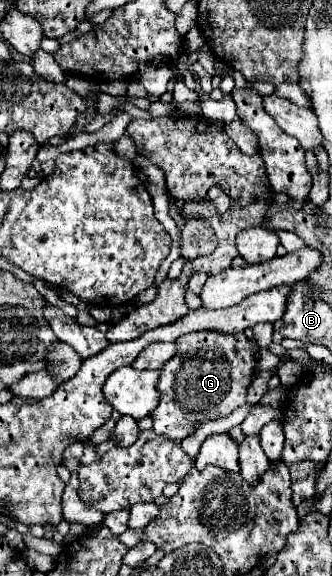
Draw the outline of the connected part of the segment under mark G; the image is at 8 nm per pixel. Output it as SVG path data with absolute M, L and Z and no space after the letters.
M195 332L175 340L177 352L161 368L157 390L161 392L159 406L151 412L153 430L171 440L183 440L207 420L229 416L235 408L245 404L247 388L255 372L253 344L243 332Z

